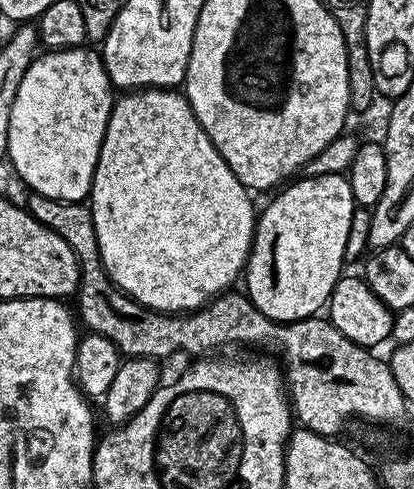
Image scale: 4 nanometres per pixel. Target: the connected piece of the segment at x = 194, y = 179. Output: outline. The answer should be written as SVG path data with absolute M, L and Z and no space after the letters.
M136 88L114 99L109 124L105 128L105 140L101 144L101 152L97 156L97 168L93 172L89 205L93 224L97 232L97 240L101 248L100 260L107 269L107 274L112 282L123 293L140 302L150 310L157 310L160 314L181 314L192 310L200 310L213 298L230 291L235 281L240 281L244 273L247 257L251 254L251 241L255 238L255 224L257 221L257 206L251 203L252 195L246 186L233 176L233 168L225 164L221 152L209 140L205 128L197 120L193 108L187 103L186 93L175 88Z

